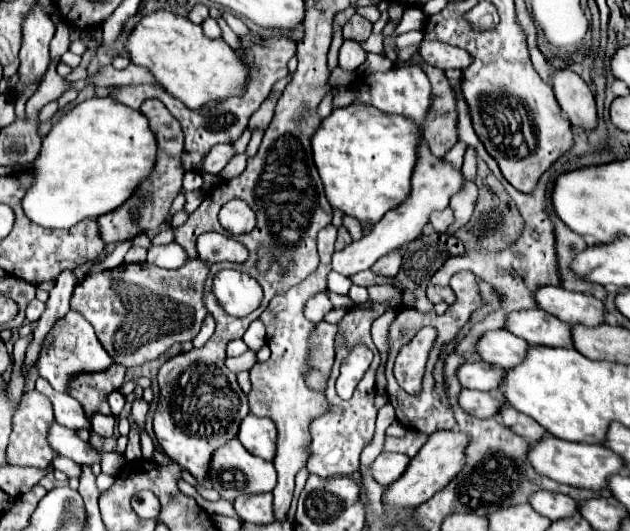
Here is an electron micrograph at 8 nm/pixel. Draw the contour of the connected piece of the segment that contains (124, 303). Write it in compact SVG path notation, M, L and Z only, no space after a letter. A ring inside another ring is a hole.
M205 233L201 235L201 241L213 241L213 261L209 261L199 253L197 259L187 259L185 265L181 265L179 269L161 269L149 263L135 263L135 265L123 263L109 271L89 273L85 275L85 279L77 283L71 297L71 309L81 313L93 325L95 335L105 347L105 351L109 351L109 355L113 355L113 359L117 359L117 363L121 363L123 367L139 367L163 355L171 345L191 341L201 329L201 323L207 315L203 303L203 293L205 293L203 289L205 289L205 279L209 275L209 267L219 261L245 263L249 257L249 251L243 243L225 237L221 233Z

